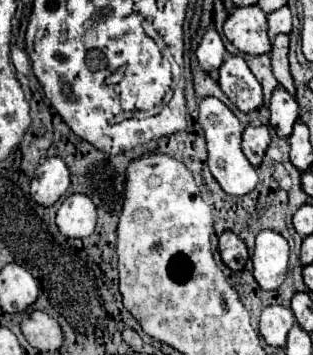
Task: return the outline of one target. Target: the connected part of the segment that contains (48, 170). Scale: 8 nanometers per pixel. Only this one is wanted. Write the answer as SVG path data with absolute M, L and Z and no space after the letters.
M49 157L37 167L31 179L29 193L35 203L49 207L59 201L59 197L67 191L67 187L69 187L69 169L65 161L61 161L59 157Z

